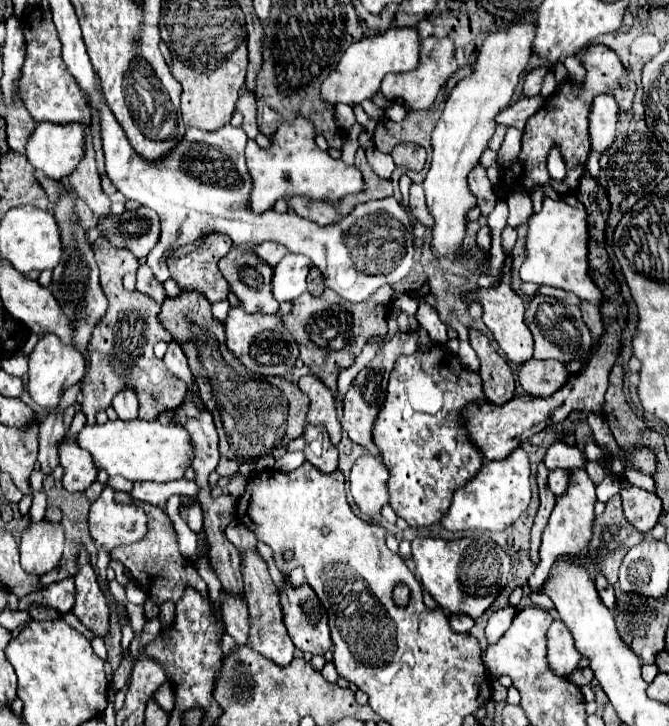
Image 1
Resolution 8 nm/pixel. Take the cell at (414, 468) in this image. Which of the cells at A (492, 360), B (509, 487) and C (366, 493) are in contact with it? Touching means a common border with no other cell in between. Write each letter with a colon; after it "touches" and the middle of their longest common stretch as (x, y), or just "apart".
A: touches (481, 385)
B: touches (458, 488)
C: touches (387, 479)

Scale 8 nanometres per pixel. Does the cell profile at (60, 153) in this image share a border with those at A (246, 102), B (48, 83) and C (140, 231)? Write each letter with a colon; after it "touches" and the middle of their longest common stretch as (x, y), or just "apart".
A: apart
B: touches (61, 124)
C: apart

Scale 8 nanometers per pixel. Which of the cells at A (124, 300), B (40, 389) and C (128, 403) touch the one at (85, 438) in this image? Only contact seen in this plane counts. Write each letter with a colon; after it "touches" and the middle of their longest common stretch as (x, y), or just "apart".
A: touches (147, 419)
B: apart
C: touches (128, 419)

